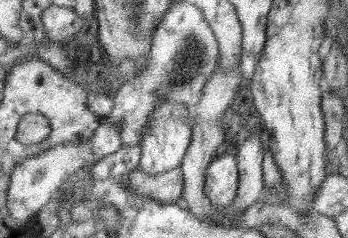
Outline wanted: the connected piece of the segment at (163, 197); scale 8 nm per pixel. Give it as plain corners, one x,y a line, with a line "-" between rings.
141,167
128,173
122,173
119,178
132,188
134,195
142,198
158,200
159,203
181,203
184,195
184,169
182,167
161,173
147,174

